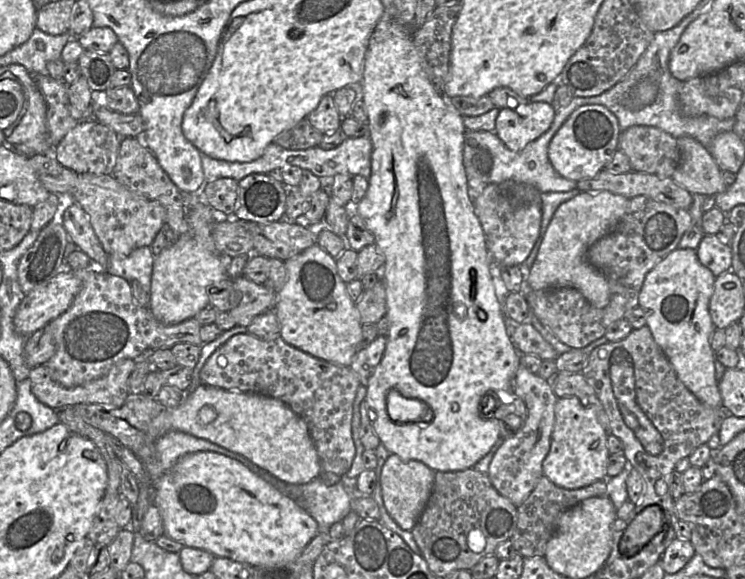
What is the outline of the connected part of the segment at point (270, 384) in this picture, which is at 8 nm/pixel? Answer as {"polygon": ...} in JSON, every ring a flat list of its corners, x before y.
{"polygon":[[238,334,219,347,200,371,203,385,224,390,257,393,286,403,307,424,322,473,344,476,356,449,352,438,353,403,360,381,349,366,335,365,286,343,282,337,261,340]]}

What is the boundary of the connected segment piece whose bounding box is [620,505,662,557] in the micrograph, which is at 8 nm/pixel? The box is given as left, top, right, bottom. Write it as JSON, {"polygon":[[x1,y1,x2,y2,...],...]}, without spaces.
{"polygon":[[658,506,645,508,627,527,620,540,624,557,636,555,662,529,662,512]]}

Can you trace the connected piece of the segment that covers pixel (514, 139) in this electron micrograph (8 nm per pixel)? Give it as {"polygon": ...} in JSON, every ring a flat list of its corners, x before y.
{"polygon":[[529,101,514,109,500,109,494,132,510,150,520,151,545,133,554,117,555,110,550,103]]}

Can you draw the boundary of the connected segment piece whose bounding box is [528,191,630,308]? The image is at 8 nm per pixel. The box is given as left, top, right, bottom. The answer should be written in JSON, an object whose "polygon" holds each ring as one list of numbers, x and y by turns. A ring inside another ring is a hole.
{"polygon":[[609,191,580,192,563,202,556,209,543,237,539,251,528,276,528,285,532,290,554,287,570,287,578,290,589,303,596,308,604,308,610,302,610,288,604,274,592,266,586,257,588,248,603,236,611,232,626,213,629,198]]}

